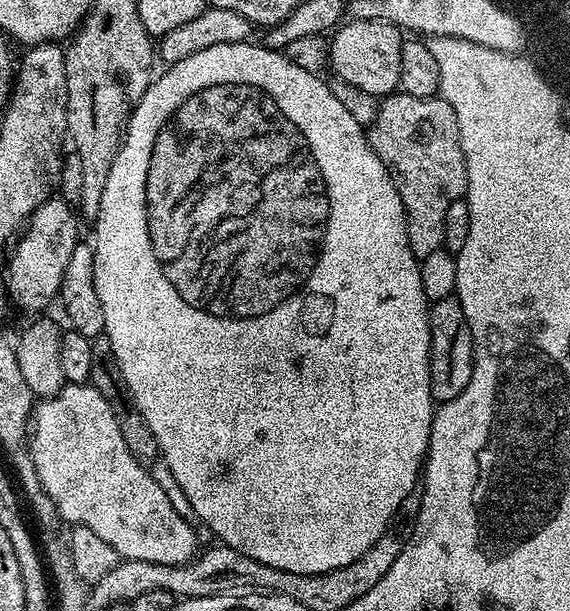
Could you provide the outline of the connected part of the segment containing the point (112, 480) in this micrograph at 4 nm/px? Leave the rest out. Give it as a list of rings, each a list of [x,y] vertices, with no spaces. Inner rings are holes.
[[[64,384],[56,396],[40,399],[33,408],[33,419],[29,424],[29,447],[37,478],[49,494],[59,511],[60,521],[74,526],[80,524],[93,534],[97,534],[124,560],[137,562],[157,562],[165,566],[187,564],[196,559],[195,532],[186,521],[184,513],[173,510],[169,494],[157,486],[150,471],[139,460],[129,454],[125,438],[121,438],[121,426],[116,409],[111,409],[112,401],[102,396],[95,385]]]

